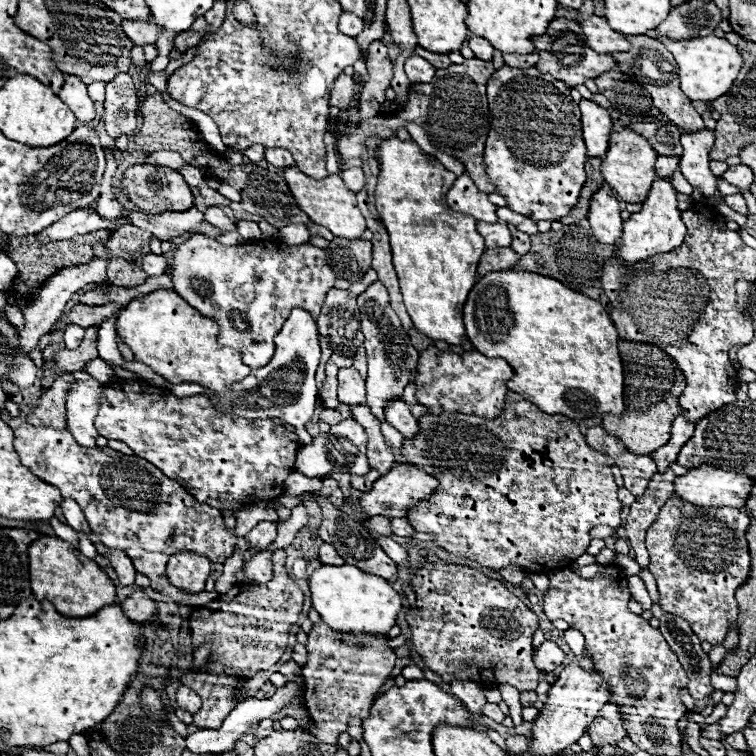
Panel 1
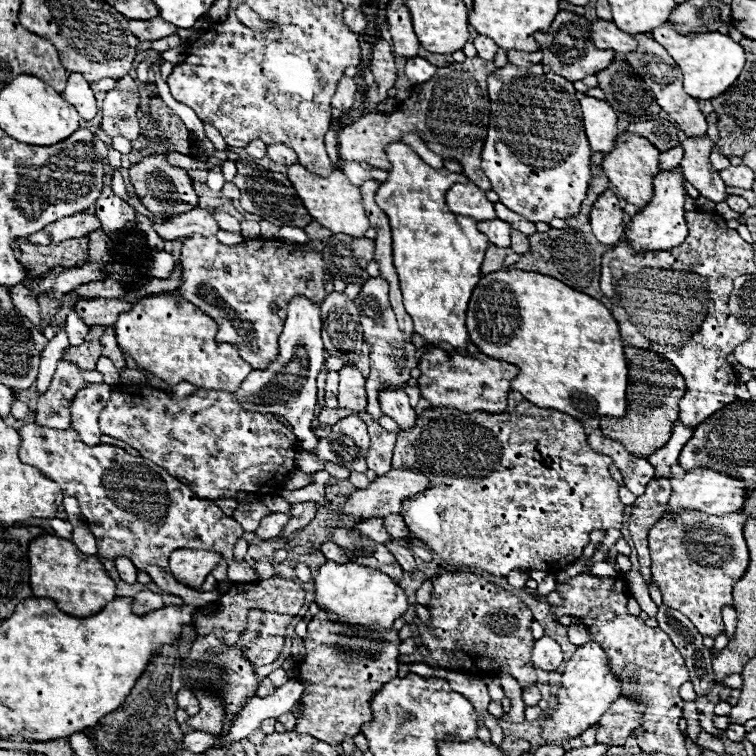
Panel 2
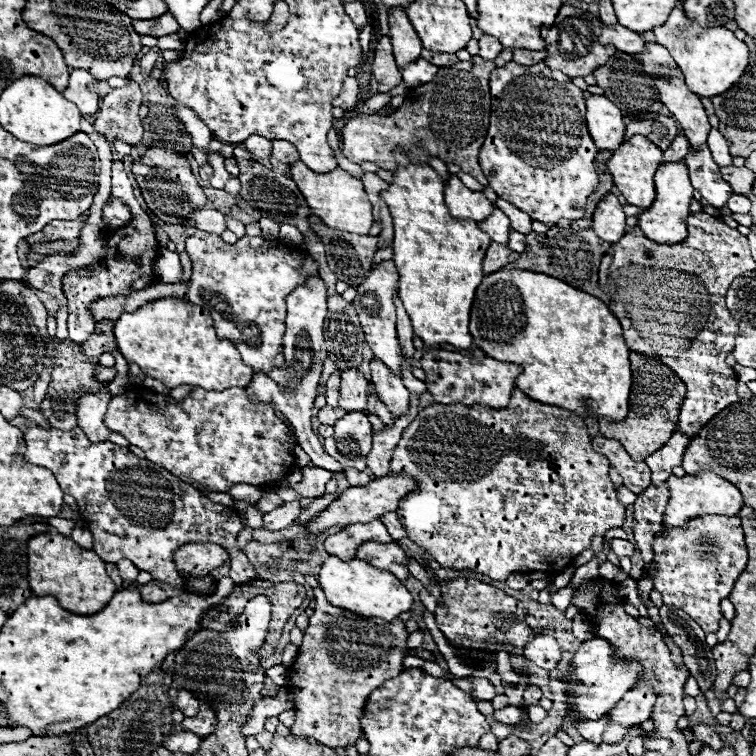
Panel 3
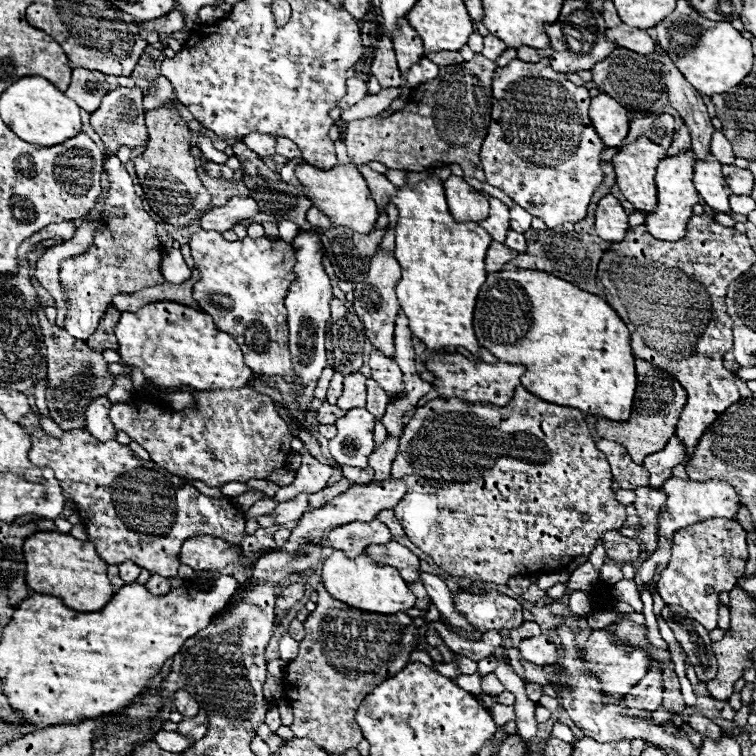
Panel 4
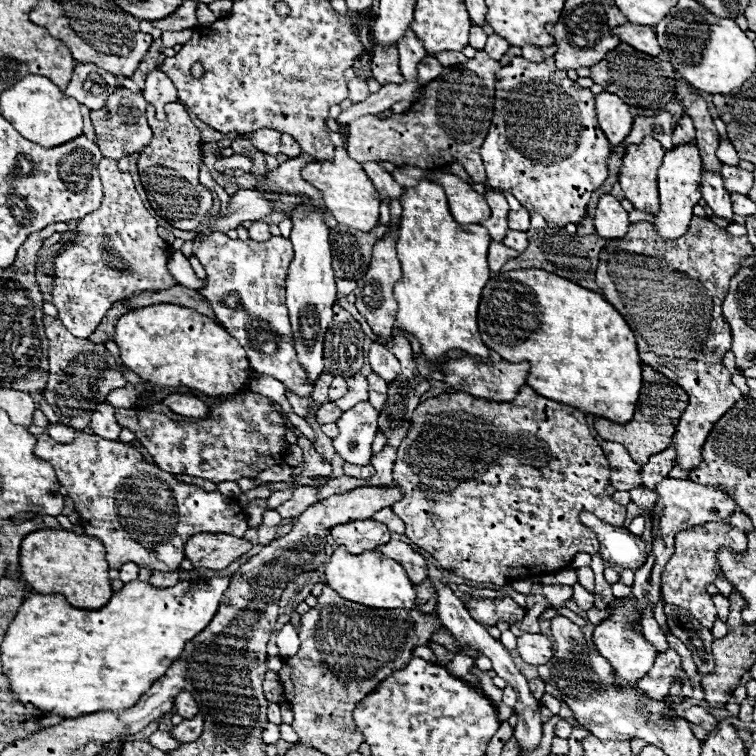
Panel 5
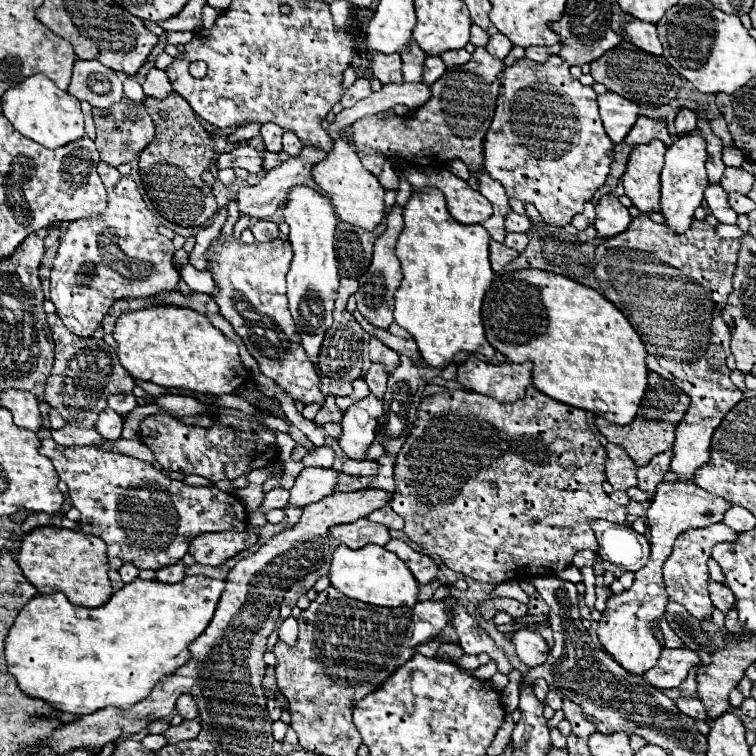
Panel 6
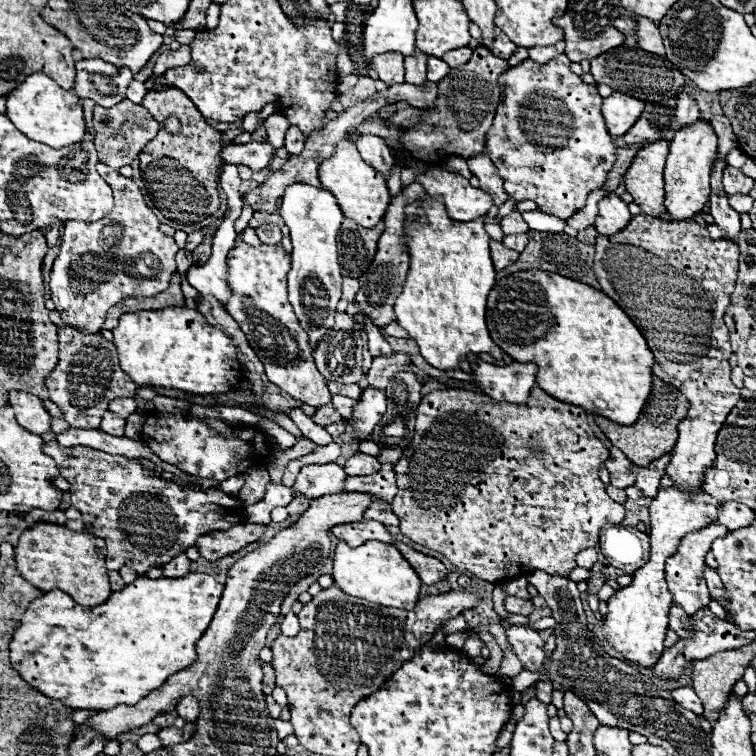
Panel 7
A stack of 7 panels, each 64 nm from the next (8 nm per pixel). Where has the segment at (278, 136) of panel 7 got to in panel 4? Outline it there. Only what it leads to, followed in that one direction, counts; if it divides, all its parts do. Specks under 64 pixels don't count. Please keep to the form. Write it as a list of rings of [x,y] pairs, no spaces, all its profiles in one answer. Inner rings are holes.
[[[252,132],[244,138],[244,142],[248,144],[250,150],[254,150],[260,158],[268,158],[276,154],[276,136],[272,134],[260,134],[260,132]]]

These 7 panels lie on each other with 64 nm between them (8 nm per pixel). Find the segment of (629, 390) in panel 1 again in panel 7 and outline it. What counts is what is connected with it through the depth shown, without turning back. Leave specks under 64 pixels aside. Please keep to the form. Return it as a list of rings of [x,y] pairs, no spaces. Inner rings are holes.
[[[654,378],[652,392],[650,392],[636,424],[622,426],[622,424],[610,422],[604,416],[596,416],[596,424],[602,428],[602,432],[608,436],[608,440],[628,456],[628,460],[632,464],[648,466],[656,458],[662,458],[664,454],[674,450],[676,440],[678,440],[678,424],[686,416],[688,408],[690,408],[690,404],[684,398],[684,394],[680,394],[680,390],[676,390],[674,386],[668,386],[660,378]]]

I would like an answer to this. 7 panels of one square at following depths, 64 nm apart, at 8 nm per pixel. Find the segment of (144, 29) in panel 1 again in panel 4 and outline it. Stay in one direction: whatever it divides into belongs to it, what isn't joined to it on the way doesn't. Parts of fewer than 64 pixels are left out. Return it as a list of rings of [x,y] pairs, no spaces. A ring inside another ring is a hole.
[[[172,10],[170,14],[162,16],[162,18],[140,22],[138,26],[146,28],[146,30],[156,30],[158,34],[172,34],[172,32],[180,32],[186,26],[186,22],[184,22],[184,14],[180,10]]]

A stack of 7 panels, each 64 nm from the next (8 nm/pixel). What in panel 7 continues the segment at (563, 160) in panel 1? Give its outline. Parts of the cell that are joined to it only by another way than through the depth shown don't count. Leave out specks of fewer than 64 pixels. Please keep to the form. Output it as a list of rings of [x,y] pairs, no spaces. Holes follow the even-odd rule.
[[[564,54],[556,56],[548,64],[524,60],[522,64],[500,74],[498,82],[502,94],[494,124],[488,130],[486,152],[504,178],[504,190],[512,200],[532,200],[542,212],[568,220],[572,214],[584,208],[590,192],[604,186],[608,170],[612,170],[616,162],[616,146],[606,130],[600,110],[602,98],[598,96],[596,86],[584,84],[580,76],[570,70],[570,60]]]

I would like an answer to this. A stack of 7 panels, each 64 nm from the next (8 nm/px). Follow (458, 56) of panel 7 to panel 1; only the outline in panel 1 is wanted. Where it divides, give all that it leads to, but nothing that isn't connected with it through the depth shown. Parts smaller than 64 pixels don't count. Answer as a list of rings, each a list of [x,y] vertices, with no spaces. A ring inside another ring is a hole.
[[[416,46],[414,54],[426,58],[434,68],[444,68],[444,66],[450,66],[450,60],[448,60],[448,54],[434,54],[434,52],[428,52],[424,50],[422,46]]]

